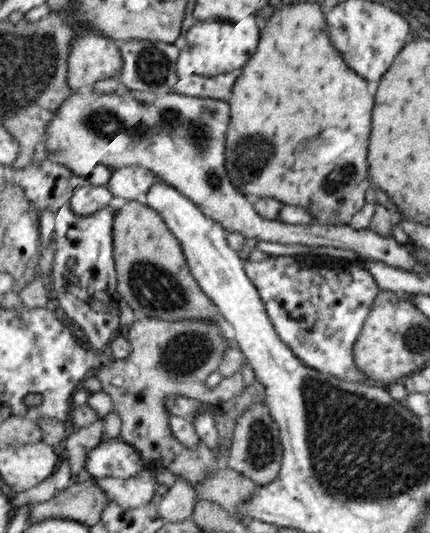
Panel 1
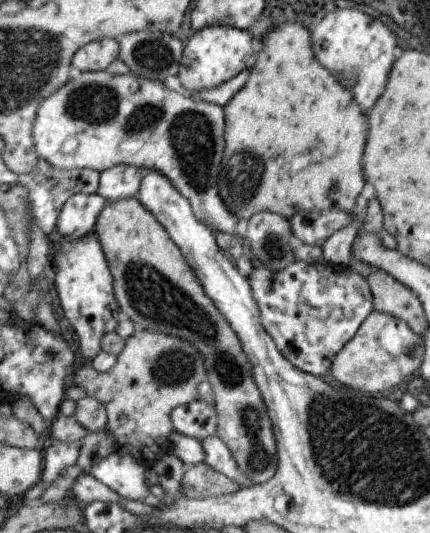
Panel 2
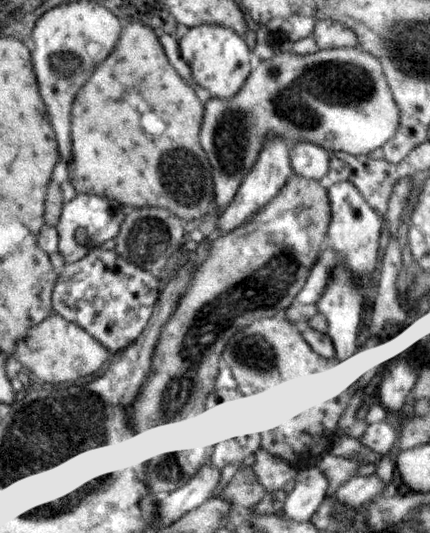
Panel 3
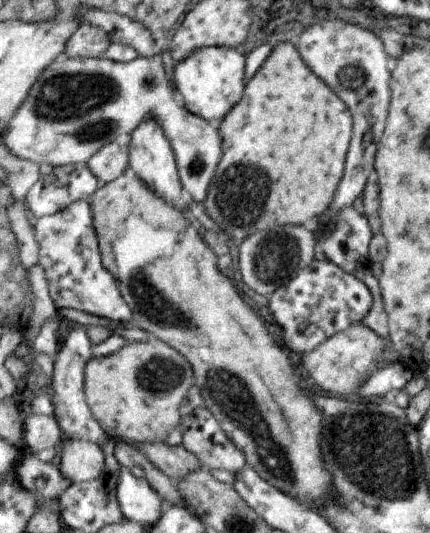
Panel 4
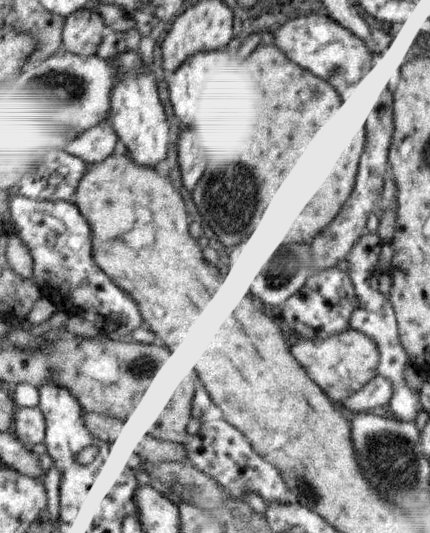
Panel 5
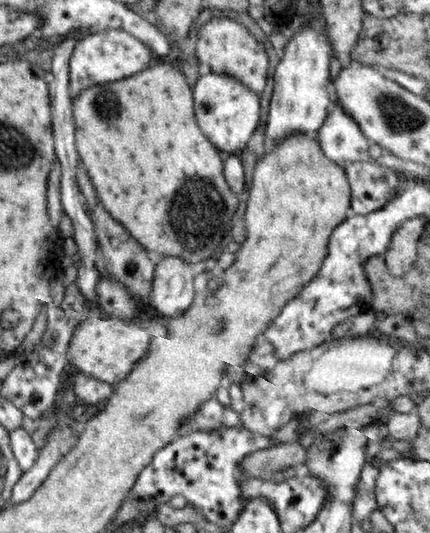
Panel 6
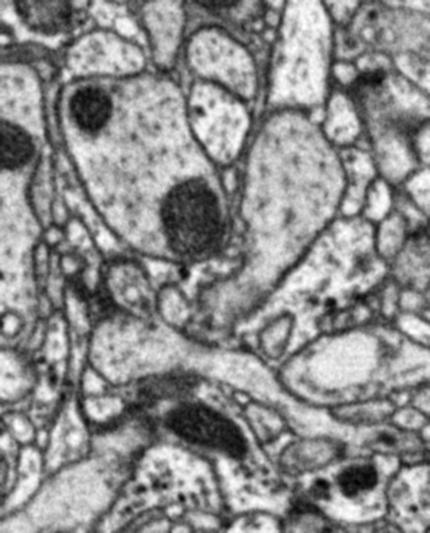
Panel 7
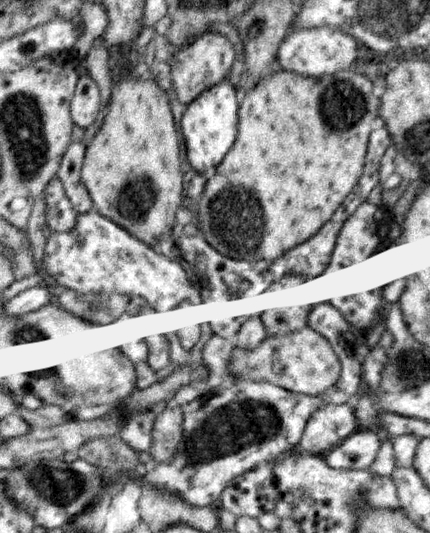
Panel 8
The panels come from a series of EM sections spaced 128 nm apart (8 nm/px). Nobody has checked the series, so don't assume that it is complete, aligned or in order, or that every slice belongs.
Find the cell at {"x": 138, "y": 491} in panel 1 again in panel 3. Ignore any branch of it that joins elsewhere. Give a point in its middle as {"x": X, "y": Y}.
{"x": 355, "y": 491}

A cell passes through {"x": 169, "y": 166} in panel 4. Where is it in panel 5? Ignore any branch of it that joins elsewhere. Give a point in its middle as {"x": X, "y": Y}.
{"x": 138, "y": 116}

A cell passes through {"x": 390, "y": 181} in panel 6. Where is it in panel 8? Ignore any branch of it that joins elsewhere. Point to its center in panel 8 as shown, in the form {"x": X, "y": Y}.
{"x": 71, "y": 172}

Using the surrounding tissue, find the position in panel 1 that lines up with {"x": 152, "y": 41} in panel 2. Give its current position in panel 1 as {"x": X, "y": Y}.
{"x": 146, "y": 47}

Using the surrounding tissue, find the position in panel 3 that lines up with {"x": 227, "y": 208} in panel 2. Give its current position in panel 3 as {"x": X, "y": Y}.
{"x": 198, "y": 197}

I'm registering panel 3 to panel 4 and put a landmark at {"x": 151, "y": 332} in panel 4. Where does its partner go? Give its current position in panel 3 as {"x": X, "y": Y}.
{"x": 270, "y": 313}

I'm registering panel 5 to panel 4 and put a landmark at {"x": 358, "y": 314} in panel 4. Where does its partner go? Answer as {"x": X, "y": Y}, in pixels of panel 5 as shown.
{"x": 367, "y": 320}

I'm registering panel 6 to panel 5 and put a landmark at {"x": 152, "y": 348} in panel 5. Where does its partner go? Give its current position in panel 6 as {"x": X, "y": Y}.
{"x": 274, "y": 356}

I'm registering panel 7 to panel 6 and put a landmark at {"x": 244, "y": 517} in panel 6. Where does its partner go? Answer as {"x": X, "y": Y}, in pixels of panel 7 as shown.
{"x": 250, "y": 520}

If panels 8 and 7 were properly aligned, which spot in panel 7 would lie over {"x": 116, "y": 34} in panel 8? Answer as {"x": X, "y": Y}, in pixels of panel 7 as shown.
{"x": 312, "y": 40}

